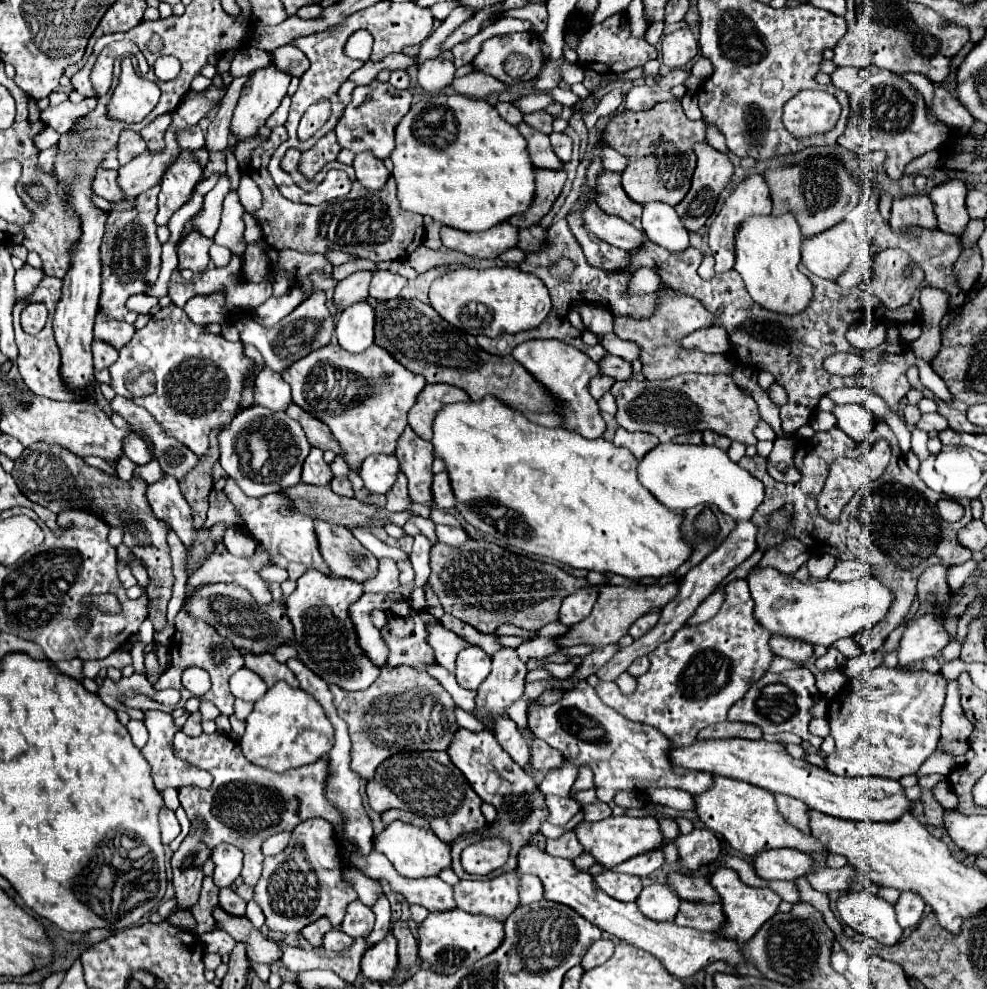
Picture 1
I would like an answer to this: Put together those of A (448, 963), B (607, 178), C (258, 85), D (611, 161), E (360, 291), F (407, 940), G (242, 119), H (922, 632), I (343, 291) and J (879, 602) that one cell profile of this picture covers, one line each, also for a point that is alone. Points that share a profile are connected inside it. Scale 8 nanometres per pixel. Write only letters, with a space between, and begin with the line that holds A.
A
B
C G
D
E I
F
H
J

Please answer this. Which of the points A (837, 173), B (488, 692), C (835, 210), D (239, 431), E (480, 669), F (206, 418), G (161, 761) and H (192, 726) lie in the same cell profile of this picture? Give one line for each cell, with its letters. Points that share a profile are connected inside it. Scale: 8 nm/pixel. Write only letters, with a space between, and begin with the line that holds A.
A C
B
D
E
F
G
H

